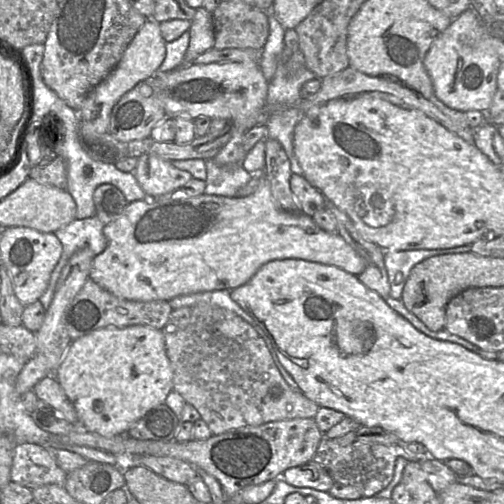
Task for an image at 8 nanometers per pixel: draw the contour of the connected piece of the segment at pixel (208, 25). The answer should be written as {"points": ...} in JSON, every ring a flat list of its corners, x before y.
{"points":[[204,7,197,8,188,31,190,42,185,53,185,62,193,61,199,54,214,46,212,14]]}

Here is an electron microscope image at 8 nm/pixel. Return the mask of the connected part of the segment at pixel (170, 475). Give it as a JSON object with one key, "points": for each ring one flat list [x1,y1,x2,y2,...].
{"points":[[115,455,118,458,118,467,122,470,133,466,144,466,163,478,185,484,192,482,200,475,191,464,168,456,150,455]]}

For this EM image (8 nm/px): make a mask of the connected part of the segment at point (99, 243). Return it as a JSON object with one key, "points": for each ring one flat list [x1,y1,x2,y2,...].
{"points":[[96,216,84,219,75,218,66,226,54,232,62,244,62,253,52,271,48,287,39,299,45,310,51,305,56,283,64,266,73,254,84,247,90,248,94,255,98,255,106,249,107,239,103,233,104,226]]}

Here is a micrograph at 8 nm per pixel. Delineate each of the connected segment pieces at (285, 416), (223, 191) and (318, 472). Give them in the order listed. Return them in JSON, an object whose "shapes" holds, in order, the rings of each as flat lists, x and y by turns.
{"shapes":[[[199,303,189,307,182,307,172,310,170,318,161,329,164,340,167,357,169,358,173,372,173,390,167,395,164,404,166,404,180,419,182,409,185,403,193,405,199,412,201,419,206,422,212,435,219,435,231,430,236,430,246,426,259,426,272,421,290,420,294,418,314,418,320,408,315,402,308,399,301,391,293,390,282,377,277,368,267,344,262,336,246,321,235,313,206,303]],[[214,159,205,160,207,177,205,194,225,197,236,197,238,190,252,178,241,164,219,165]],[[314,460,285,470,280,478,292,486,319,491,329,491,335,483,325,468]]]}

